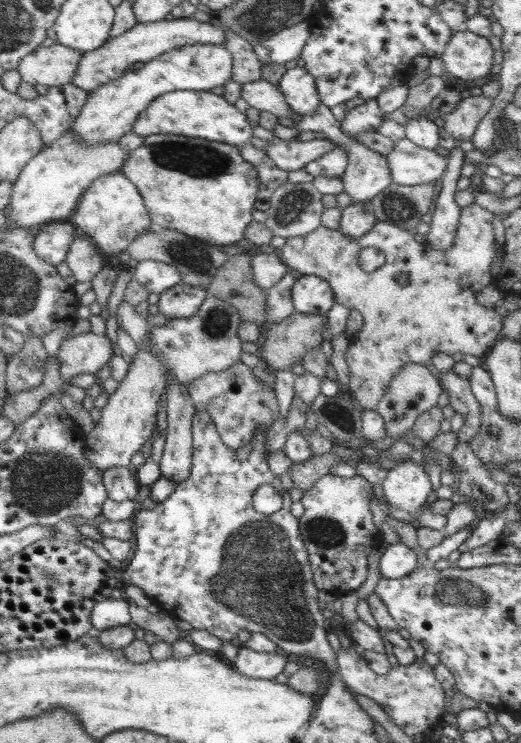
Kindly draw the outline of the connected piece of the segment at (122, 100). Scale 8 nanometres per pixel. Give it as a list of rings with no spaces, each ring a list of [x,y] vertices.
[[[198,44],[168,50],[145,62],[141,69],[126,71],[120,78],[99,86],[87,96],[84,106],[77,113],[74,124],[69,128],[74,136],[90,146],[119,142],[125,134],[132,132],[136,118],[157,96],[174,90],[208,91],[224,86],[232,76],[233,58],[222,44]]]

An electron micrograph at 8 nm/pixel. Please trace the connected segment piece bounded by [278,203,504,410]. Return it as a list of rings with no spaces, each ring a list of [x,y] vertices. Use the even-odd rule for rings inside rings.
[[[476,203],[461,208],[460,212],[461,214],[458,220],[459,225],[457,228],[456,238],[454,238],[454,244],[452,244],[452,248],[450,248],[450,250],[446,250],[446,252],[442,252],[442,250],[434,250],[427,241],[424,243],[418,242],[418,240],[414,238],[414,234],[410,233],[408,230],[405,231],[397,226],[388,224],[387,222],[380,222],[378,220],[371,228],[370,232],[363,234],[360,238],[351,238],[350,236],[346,236],[346,234],[342,234],[339,229],[330,229],[326,226],[320,225],[316,230],[314,230],[314,232],[310,232],[304,236],[287,238],[284,246],[278,250],[278,252],[280,252],[278,253],[279,258],[286,266],[290,266],[290,268],[296,271],[298,275],[312,275],[323,278],[328,282],[330,288],[332,288],[335,296],[335,302],[343,304],[348,309],[354,308],[354,310],[357,310],[362,315],[363,324],[362,328],[360,328],[360,332],[358,332],[358,336],[356,336],[356,341],[350,341],[350,344],[346,347],[346,351],[343,356],[350,372],[350,385],[348,389],[344,390],[345,394],[351,397],[351,399],[363,410],[376,409],[377,403],[380,402],[382,396],[387,392],[394,374],[397,374],[404,365],[408,365],[408,363],[417,363],[420,365],[430,366],[433,364],[432,358],[440,353],[447,355],[460,353],[463,355],[472,355],[477,356],[478,358],[484,358],[484,356],[486,356],[492,349],[492,345],[494,345],[494,343],[503,336],[502,323],[504,323],[504,318],[500,314],[497,314],[494,308],[484,307],[476,301],[476,294],[485,286],[492,283],[493,276],[490,274],[490,268],[492,268],[492,264],[494,264],[494,262],[498,262],[496,259],[496,254],[498,254],[498,252],[496,251],[496,247],[494,247],[494,226],[492,225],[492,220],[494,220],[495,215]],[[368,246],[370,246],[370,248],[378,248],[378,250],[382,250],[382,252],[384,252],[384,258],[386,258],[384,264],[373,272],[364,271],[358,265],[358,254],[360,250],[362,250],[362,248],[368,248]],[[397,276],[406,276],[406,280],[408,280],[408,282],[406,282],[406,284],[400,284],[396,279]]]

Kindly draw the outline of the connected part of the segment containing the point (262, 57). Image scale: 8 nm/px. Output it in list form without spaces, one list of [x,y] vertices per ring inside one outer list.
[[[309,19],[301,21],[288,28],[282,27],[276,34],[254,44],[253,49],[261,66],[270,63],[284,64],[290,60],[297,60],[301,56],[312,27]]]

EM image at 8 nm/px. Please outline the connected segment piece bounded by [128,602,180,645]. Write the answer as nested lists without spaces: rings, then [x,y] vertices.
[[[129,602],[128,610],[130,610],[132,622],[155,639],[170,645],[180,639],[180,629],[176,627],[174,618],[165,611],[156,614],[150,613],[145,607],[138,606],[134,602]]]

